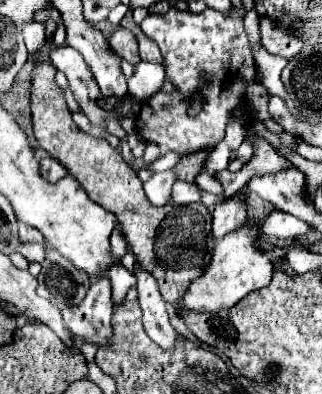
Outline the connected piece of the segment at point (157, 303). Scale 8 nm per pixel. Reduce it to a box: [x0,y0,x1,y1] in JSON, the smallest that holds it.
[133,260,177,348]

